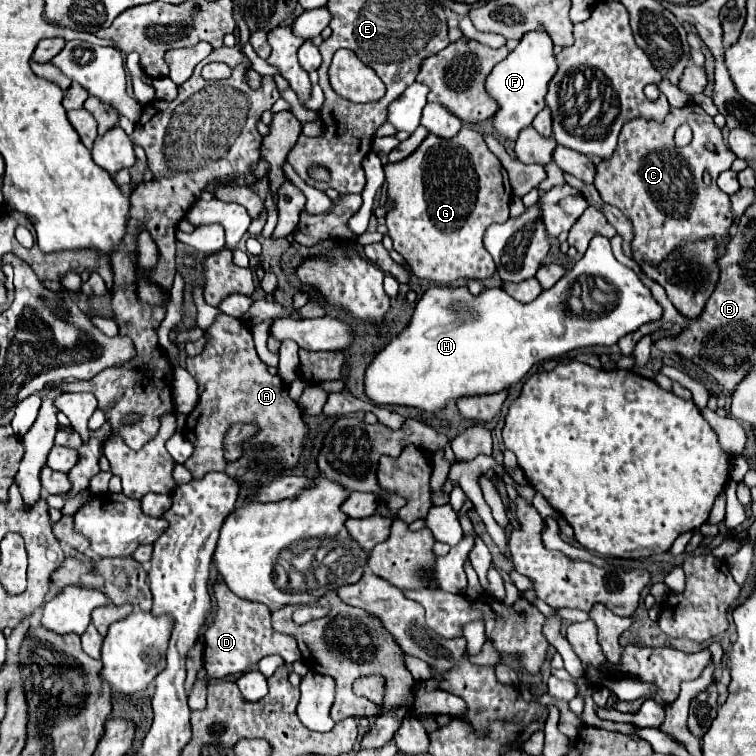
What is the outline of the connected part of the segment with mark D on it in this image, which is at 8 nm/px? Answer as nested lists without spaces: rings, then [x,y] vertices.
[[[225,582],[213,584],[213,594],[217,600],[217,612],[211,626],[205,630],[205,668],[211,678],[225,678],[227,674],[243,674],[253,668],[261,658],[277,654],[285,664],[293,664],[301,658],[297,640],[287,634],[279,634],[271,626],[271,610],[265,604],[249,602],[235,596]]]

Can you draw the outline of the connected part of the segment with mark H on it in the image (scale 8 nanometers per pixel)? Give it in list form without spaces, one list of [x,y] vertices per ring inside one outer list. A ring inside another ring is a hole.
[[[595,236],[585,256],[557,282],[531,304],[511,298],[505,290],[491,288],[475,298],[463,288],[429,288],[417,302],[411,324],[393,338],[383,352],[375,356],[365,372],[365,392],[375,404],[413,406],[425,412],[441,410],[447,402],[473,394],[495,394],[509,388],[533,368],[533,364],[557,358],[575,348],[613,346],[625,334],[639,330],[643,324],[661,320],[663,308],[653,298],[649,286],[641,282],[637,272],[615,260],[609,240]],[[575,286],[581,286],[579,300],[569,300]]]

